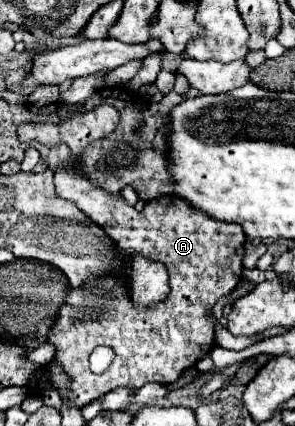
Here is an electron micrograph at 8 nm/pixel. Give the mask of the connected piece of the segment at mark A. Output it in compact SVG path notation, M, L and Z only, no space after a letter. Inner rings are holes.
M65 177L65 187L55 187L55 193L61 199L73 201L93 223L97 223L105 231L105 235L109 235L109 239L113 241L115 251L123 253L119 255L123 261L127 261L129 255L141 253L147 259L163 263L169 271L169 295L159 305L133 307L131 297L123 287L125 279L121 275L113 277L113 273L109 273L107 277L89 279L87 283L81 285L81 289L71 289L67 293L67 299L59 309L57 321L47 335L47 343L55 345L53 363L57 363L67 373L71 383L69 387L71 393L69 395L59 393L59 397L71 407L85 407L91 401L103 397L105 393L115 391L117 387L139 389L145 383L169 385L177 381L177 377L189 367L193 367L205 353L209 353L215 343L215 327L207 319L207 315L217 303L217 299L231 293L241 281L243 275L241 259L247 241L245 233L241 231L241 227L237 227L237 223L217 223L213 219L207 219L207 215L199 215L199 211L193 211L189 203L185 203L175 195L163 197L163 201L161 199L149 201L145 203L145 209L139 213L135 211L135 207L129 207L123 197L113 199L109 193L101 191L101 187L93 187L93 183L89 183L85 177ZM99 345L111 347L115 351L115 359L111 361L107 371L95 375L89 369L89 355Z

